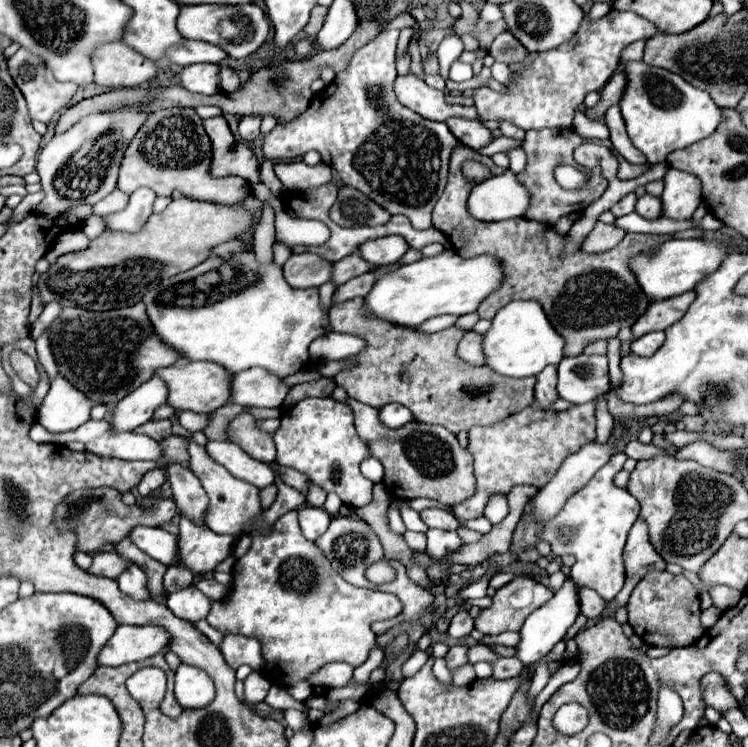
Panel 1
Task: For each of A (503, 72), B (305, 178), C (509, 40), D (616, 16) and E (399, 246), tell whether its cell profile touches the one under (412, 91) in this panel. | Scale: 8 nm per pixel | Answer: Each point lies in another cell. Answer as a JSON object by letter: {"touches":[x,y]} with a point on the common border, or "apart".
{"A":"apart","B":"apart","C":"apart","D":{"touches":[475,112]},"E":"apart"}

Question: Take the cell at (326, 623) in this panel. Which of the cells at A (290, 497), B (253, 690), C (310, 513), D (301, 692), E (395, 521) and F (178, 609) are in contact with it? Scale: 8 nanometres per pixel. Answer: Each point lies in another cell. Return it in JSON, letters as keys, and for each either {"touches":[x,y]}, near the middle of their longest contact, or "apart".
{"A":{"touches":[284,513]},"B":{"touches":[266,677]},"C":{"touches":[300,528]},"D":{"touches":[296,682]},"E":"apart","F":{"touches":[209,611]}}

